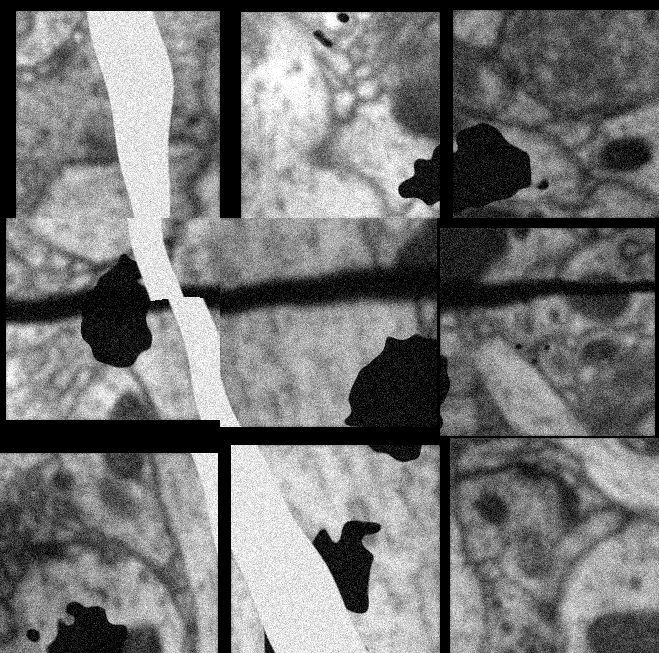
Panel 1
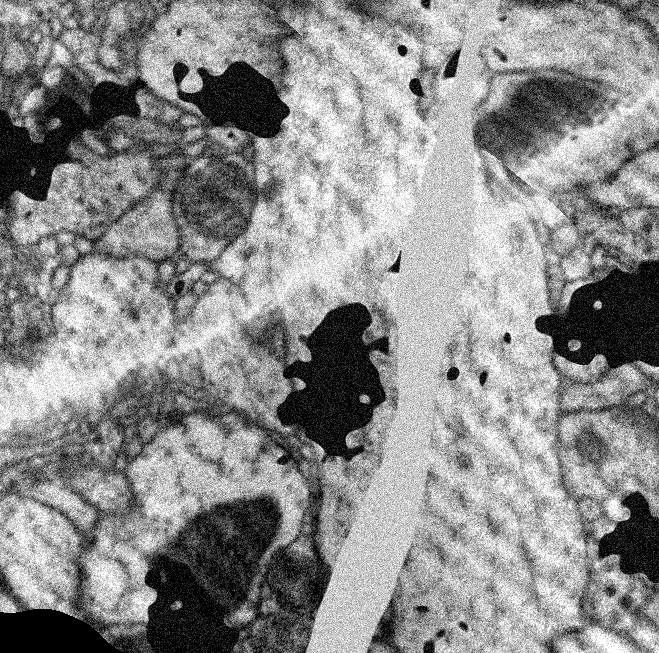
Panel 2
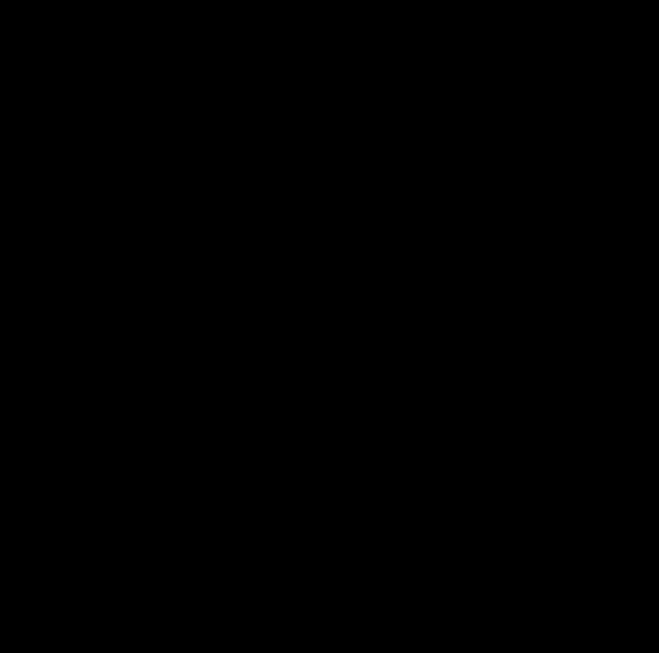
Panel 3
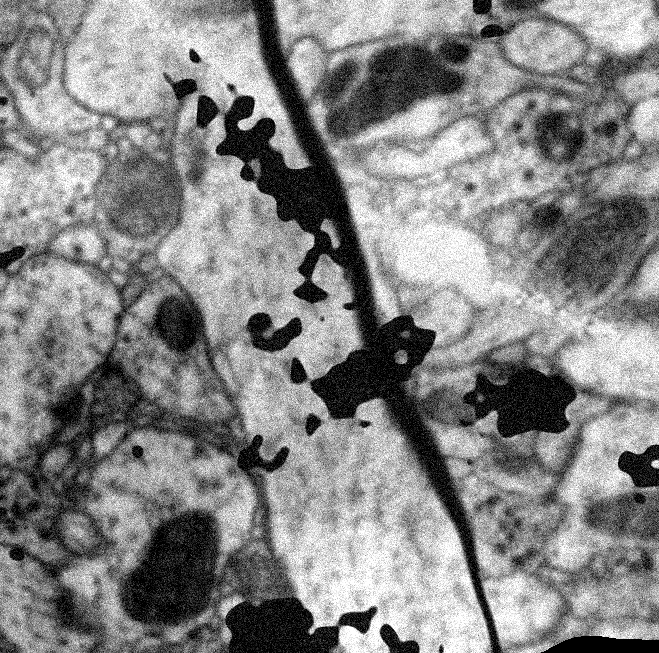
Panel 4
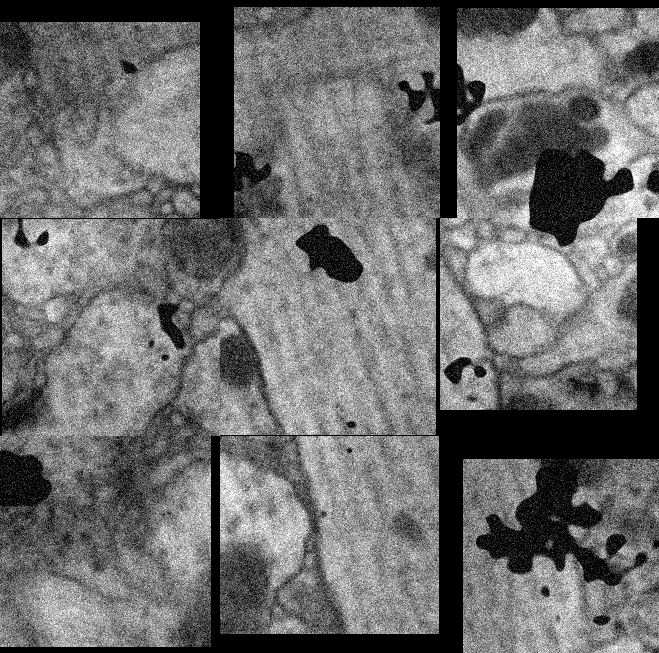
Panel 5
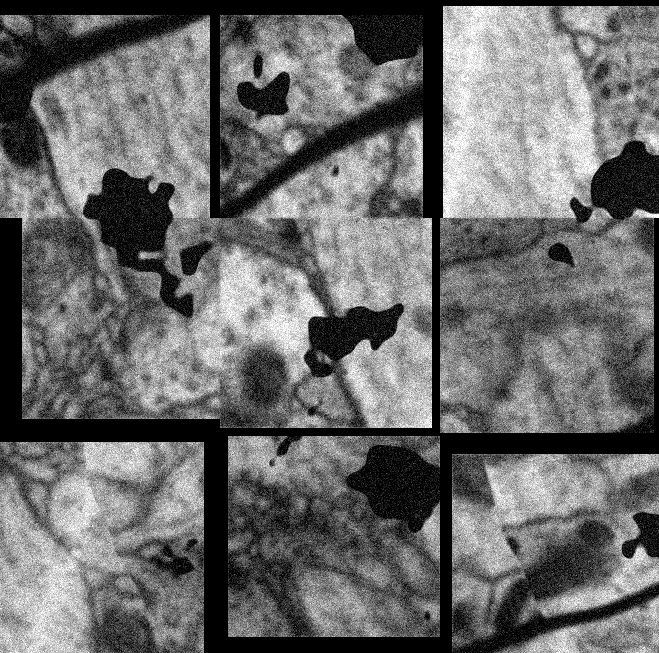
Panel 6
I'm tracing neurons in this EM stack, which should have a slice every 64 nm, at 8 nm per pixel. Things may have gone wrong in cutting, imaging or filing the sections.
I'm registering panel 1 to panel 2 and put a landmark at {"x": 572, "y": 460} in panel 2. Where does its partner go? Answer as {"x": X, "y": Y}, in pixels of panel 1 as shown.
{"x": 475, "y": 522}

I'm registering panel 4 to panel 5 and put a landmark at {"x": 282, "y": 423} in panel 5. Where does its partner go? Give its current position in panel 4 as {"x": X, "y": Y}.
{"x": 226, "y": 381}

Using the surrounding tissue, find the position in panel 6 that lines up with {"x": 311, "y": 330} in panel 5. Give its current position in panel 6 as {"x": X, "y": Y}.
{"x": 99, "y": 111}

